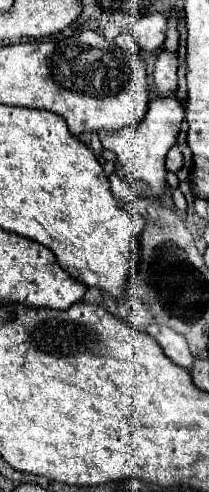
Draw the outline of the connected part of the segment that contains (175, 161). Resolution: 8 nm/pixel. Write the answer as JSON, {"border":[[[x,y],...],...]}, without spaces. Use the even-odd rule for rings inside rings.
{"border":[[[173,146],[173,148],[169,150],[169,154],[167,154],[165,168],[167,168],[167,172],[179,172],[179,170],[181,170],[181,166],[183,166],[183,156],[181,156],[179,148],[177,148],[177,146]]]}

